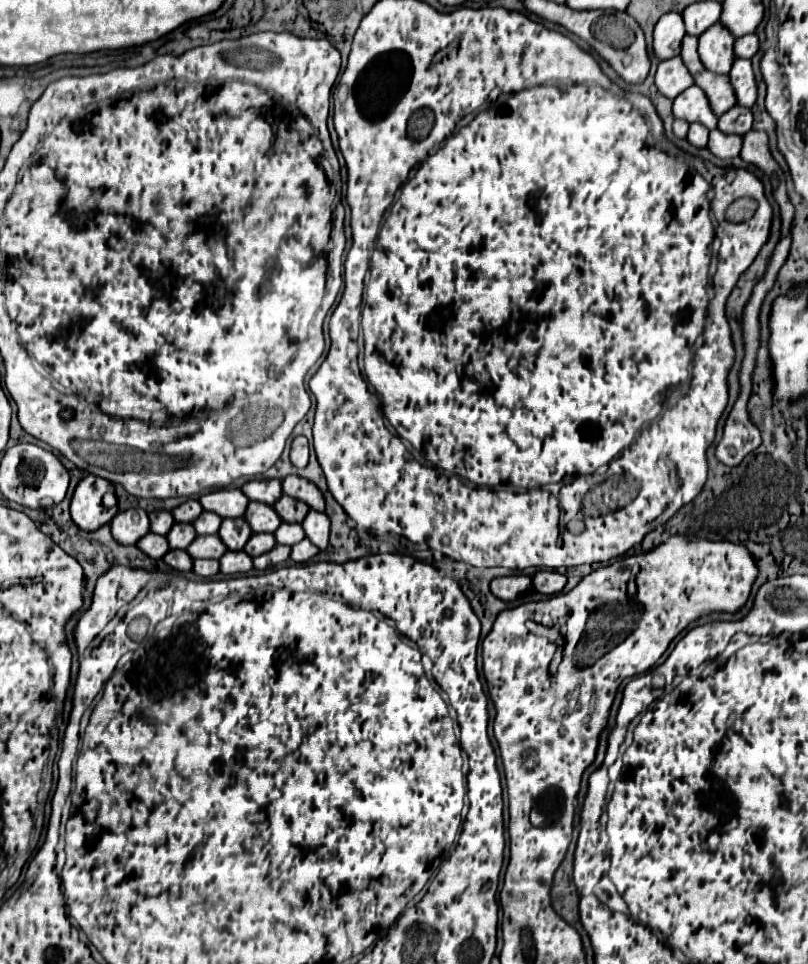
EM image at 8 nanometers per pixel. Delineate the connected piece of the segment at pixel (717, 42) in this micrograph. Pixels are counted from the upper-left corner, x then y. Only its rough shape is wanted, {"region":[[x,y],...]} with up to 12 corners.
{"region":[[720,23],[700,35],[706,69],[730,73],[734,35]]}

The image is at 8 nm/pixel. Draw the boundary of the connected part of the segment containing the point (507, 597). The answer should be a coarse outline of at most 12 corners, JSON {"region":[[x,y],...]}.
{"region":[[526,575],[496,577],[490,591],[502,601],[514,601],[532,591]]}

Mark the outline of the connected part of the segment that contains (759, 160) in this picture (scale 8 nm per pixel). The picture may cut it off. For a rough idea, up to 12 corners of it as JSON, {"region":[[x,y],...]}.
{"region":[[764,131],[744,135],[740,157],[766,175],[780,171]]}

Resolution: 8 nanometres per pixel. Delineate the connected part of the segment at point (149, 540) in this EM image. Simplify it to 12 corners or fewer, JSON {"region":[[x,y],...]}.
{"region":[[144,535],[136,545],[154,559],[170,551],[168,539]]}

